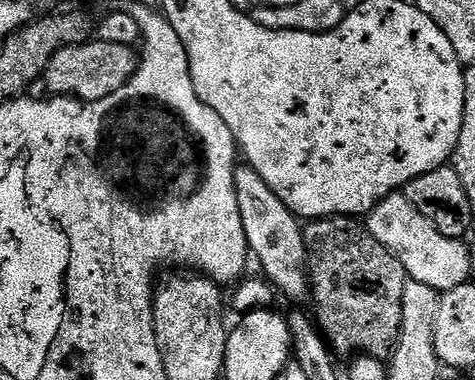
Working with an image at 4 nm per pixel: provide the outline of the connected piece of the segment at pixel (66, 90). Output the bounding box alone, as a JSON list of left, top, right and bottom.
[42,39,138,101]

